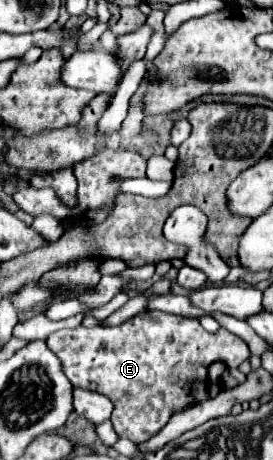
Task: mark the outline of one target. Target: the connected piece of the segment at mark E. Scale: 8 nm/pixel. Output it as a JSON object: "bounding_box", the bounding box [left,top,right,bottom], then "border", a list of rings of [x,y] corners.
{"bounding_box":[46,311,250,443],"border":[[[142,311],[118,327],[60,329],[46,343],[60,357],[74,387],[112,397],[114,431],[138,443],[154,437],[176,409],[208,399],[206,379],[212,363],[224,361],[228,367],[238,367],[250,357],[248,345],[230,331],[208,333],[198,319],[164,311]]]}

